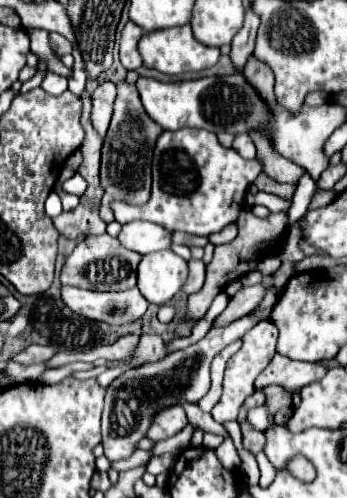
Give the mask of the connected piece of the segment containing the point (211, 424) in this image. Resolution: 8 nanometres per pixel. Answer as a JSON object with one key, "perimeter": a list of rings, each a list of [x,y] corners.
{"perimeter":[[[185,405],[185,413],[187,413],[189,423],[195,425],[195,427],[199,427],[201,431],[211,431],[211,433],[217,433],[217,435],[223,435],[223,437],[229,435],[229,433],[223,429],[223,425],[217,423],[217,421],[211,417],[211,413],[201,411],[197,405]]]}

